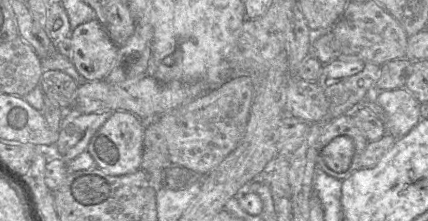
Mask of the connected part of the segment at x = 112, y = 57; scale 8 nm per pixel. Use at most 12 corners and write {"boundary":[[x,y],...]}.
{"boundary":[[97,19],[71,31],[71,61],[88,81],[104,80],[119,46]]}

